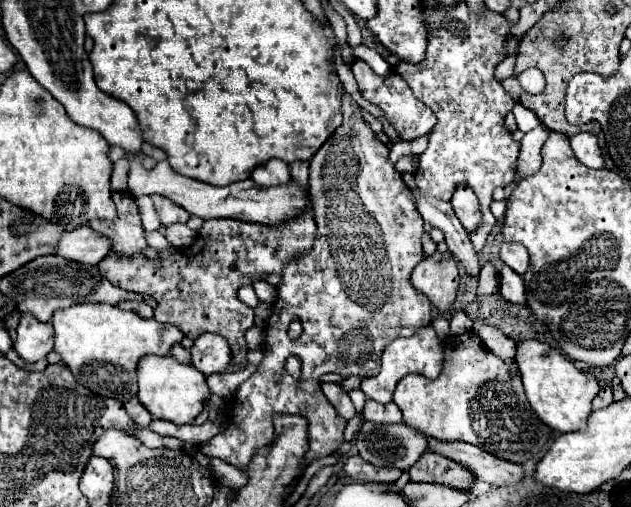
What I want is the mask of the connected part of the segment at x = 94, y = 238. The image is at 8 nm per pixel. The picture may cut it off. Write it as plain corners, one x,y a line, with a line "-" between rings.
83,224
61,238
57,254
67,260
95,266
111,252
109,248
113,248
113,244
107,236
99,236
89,224

